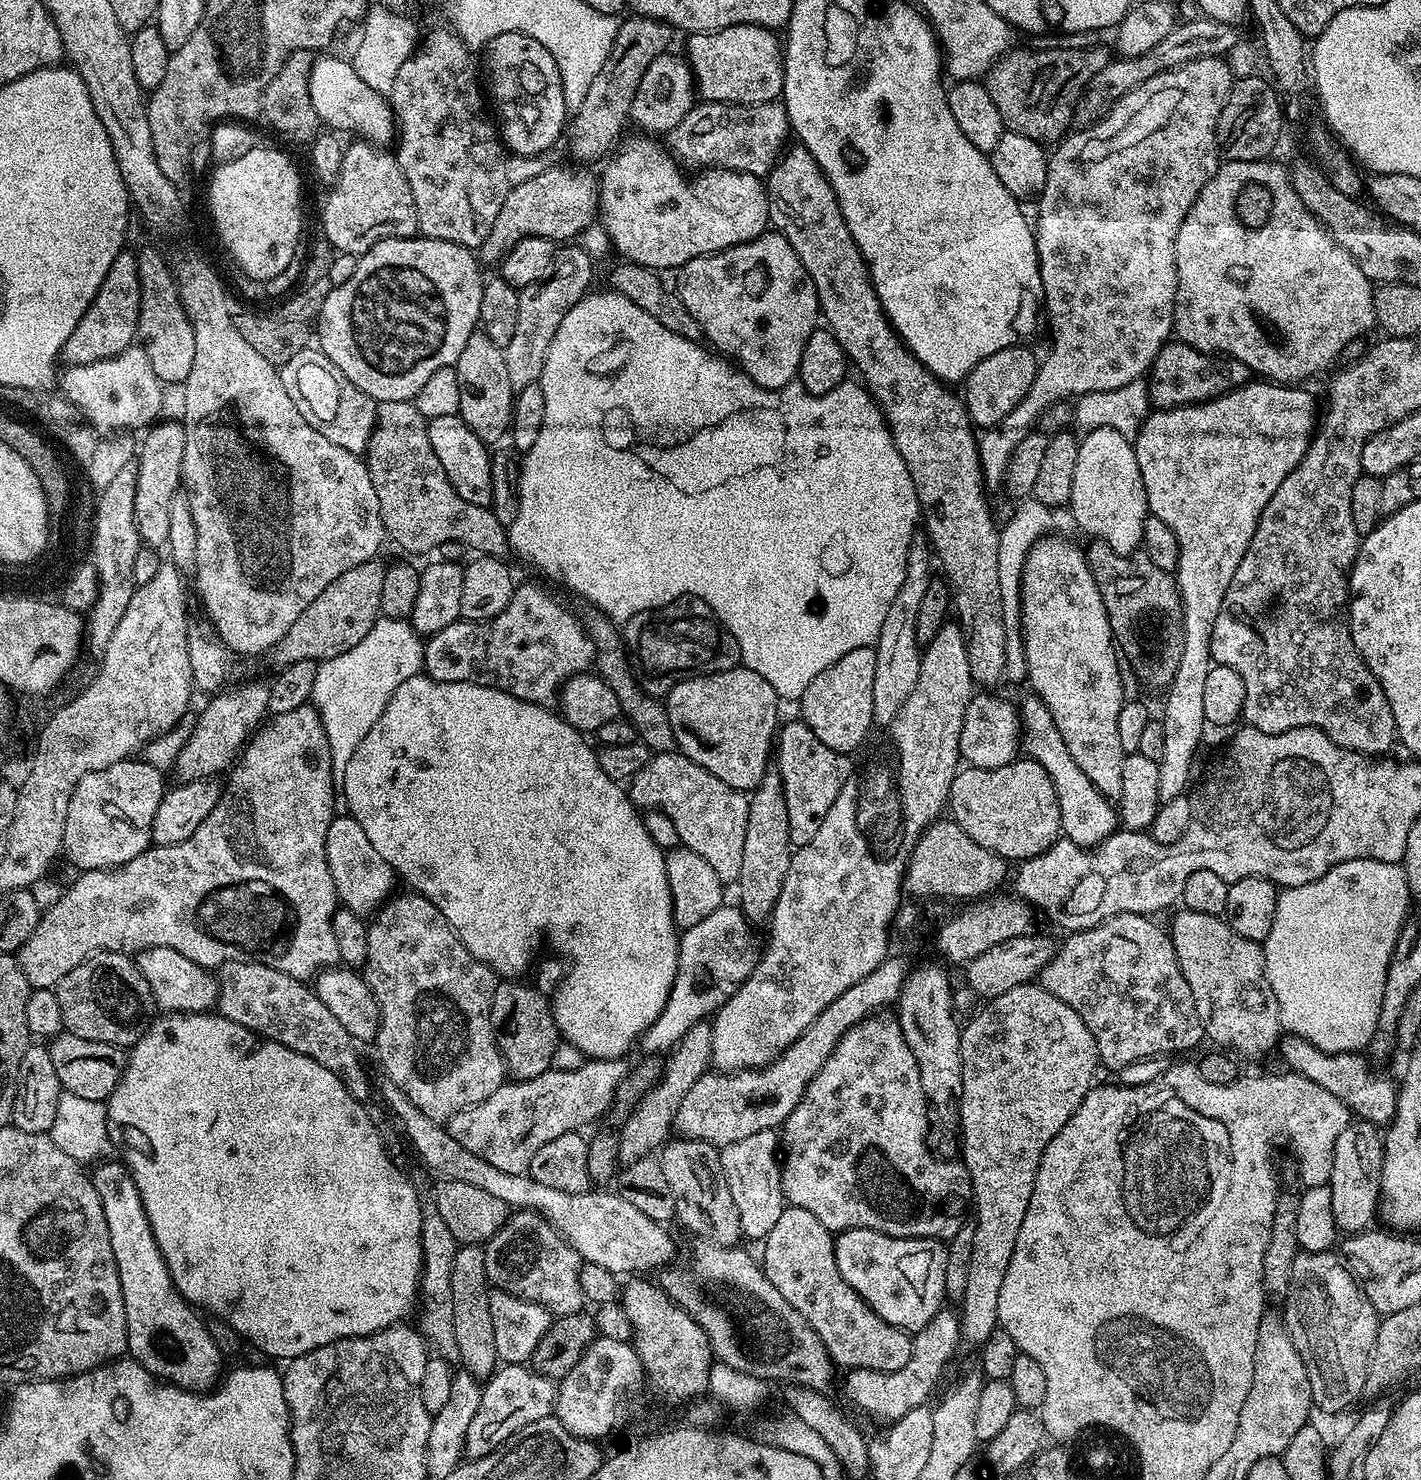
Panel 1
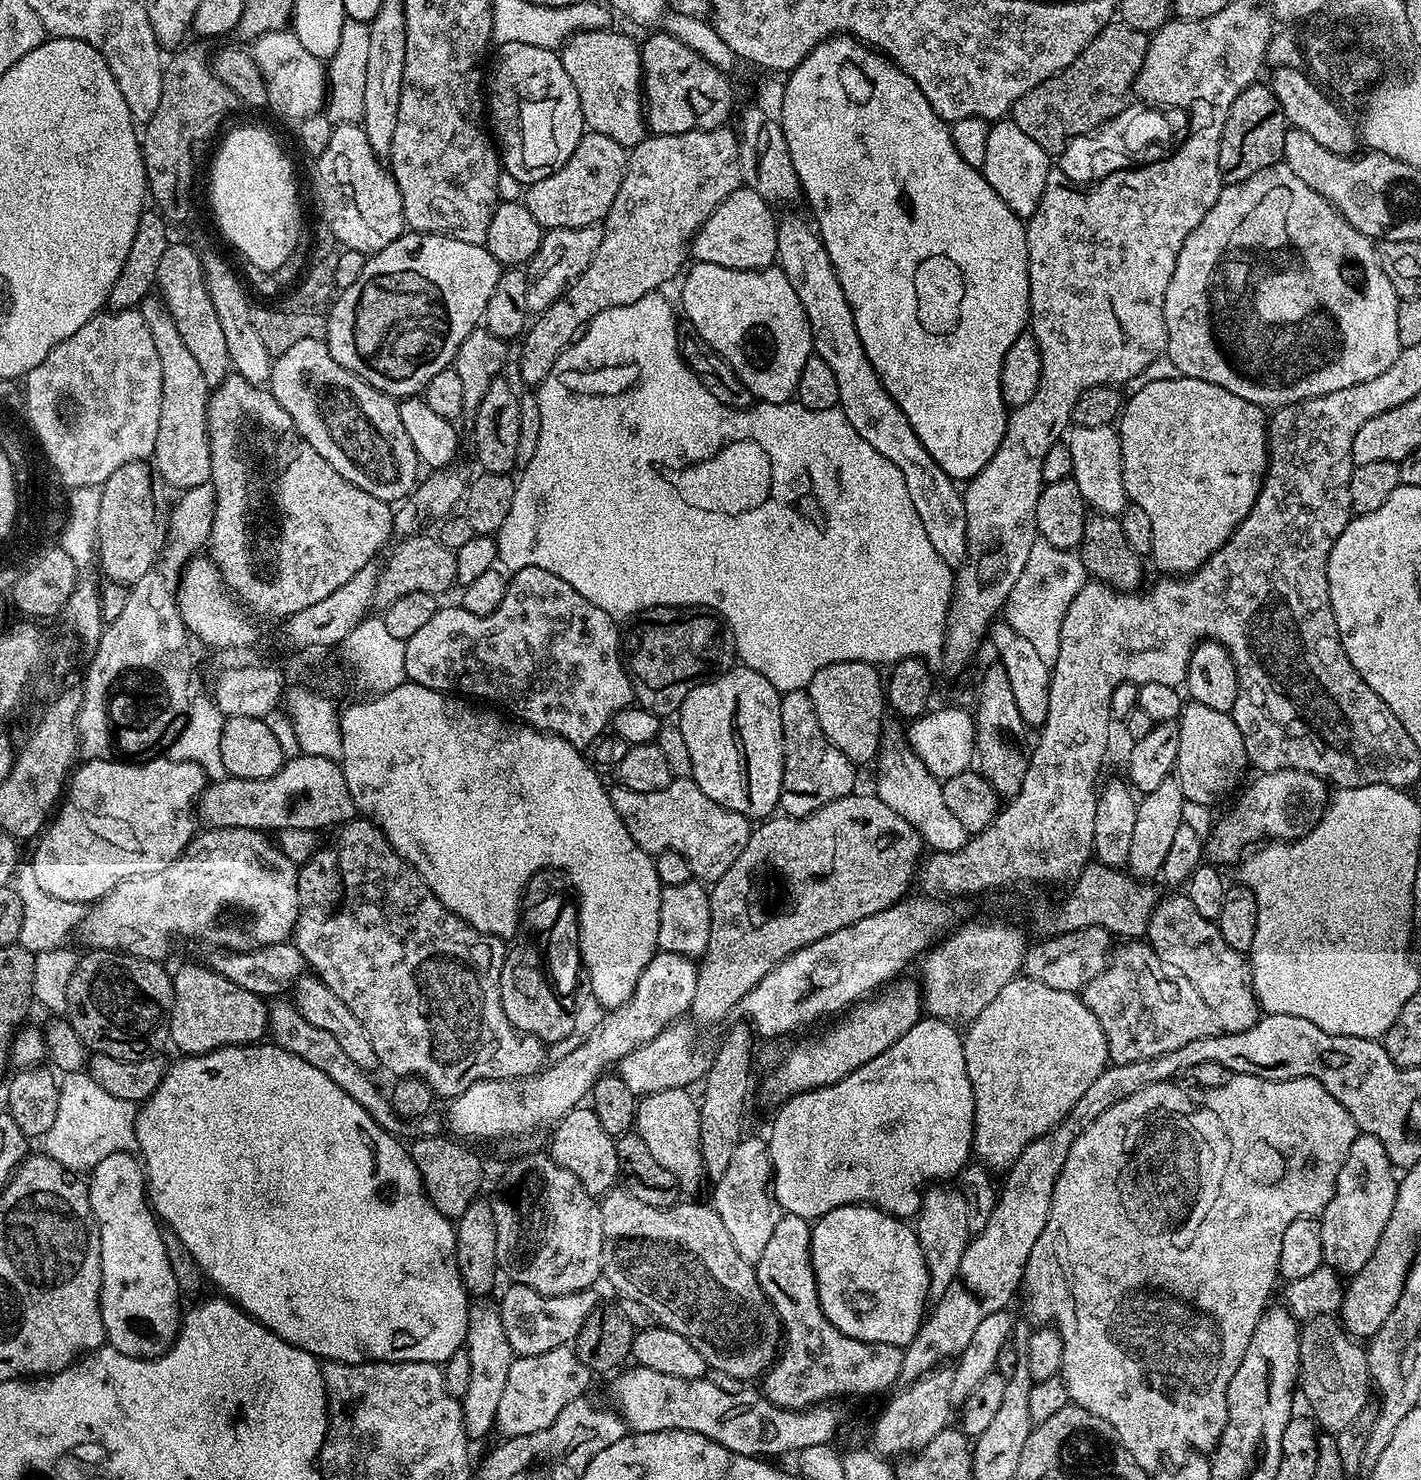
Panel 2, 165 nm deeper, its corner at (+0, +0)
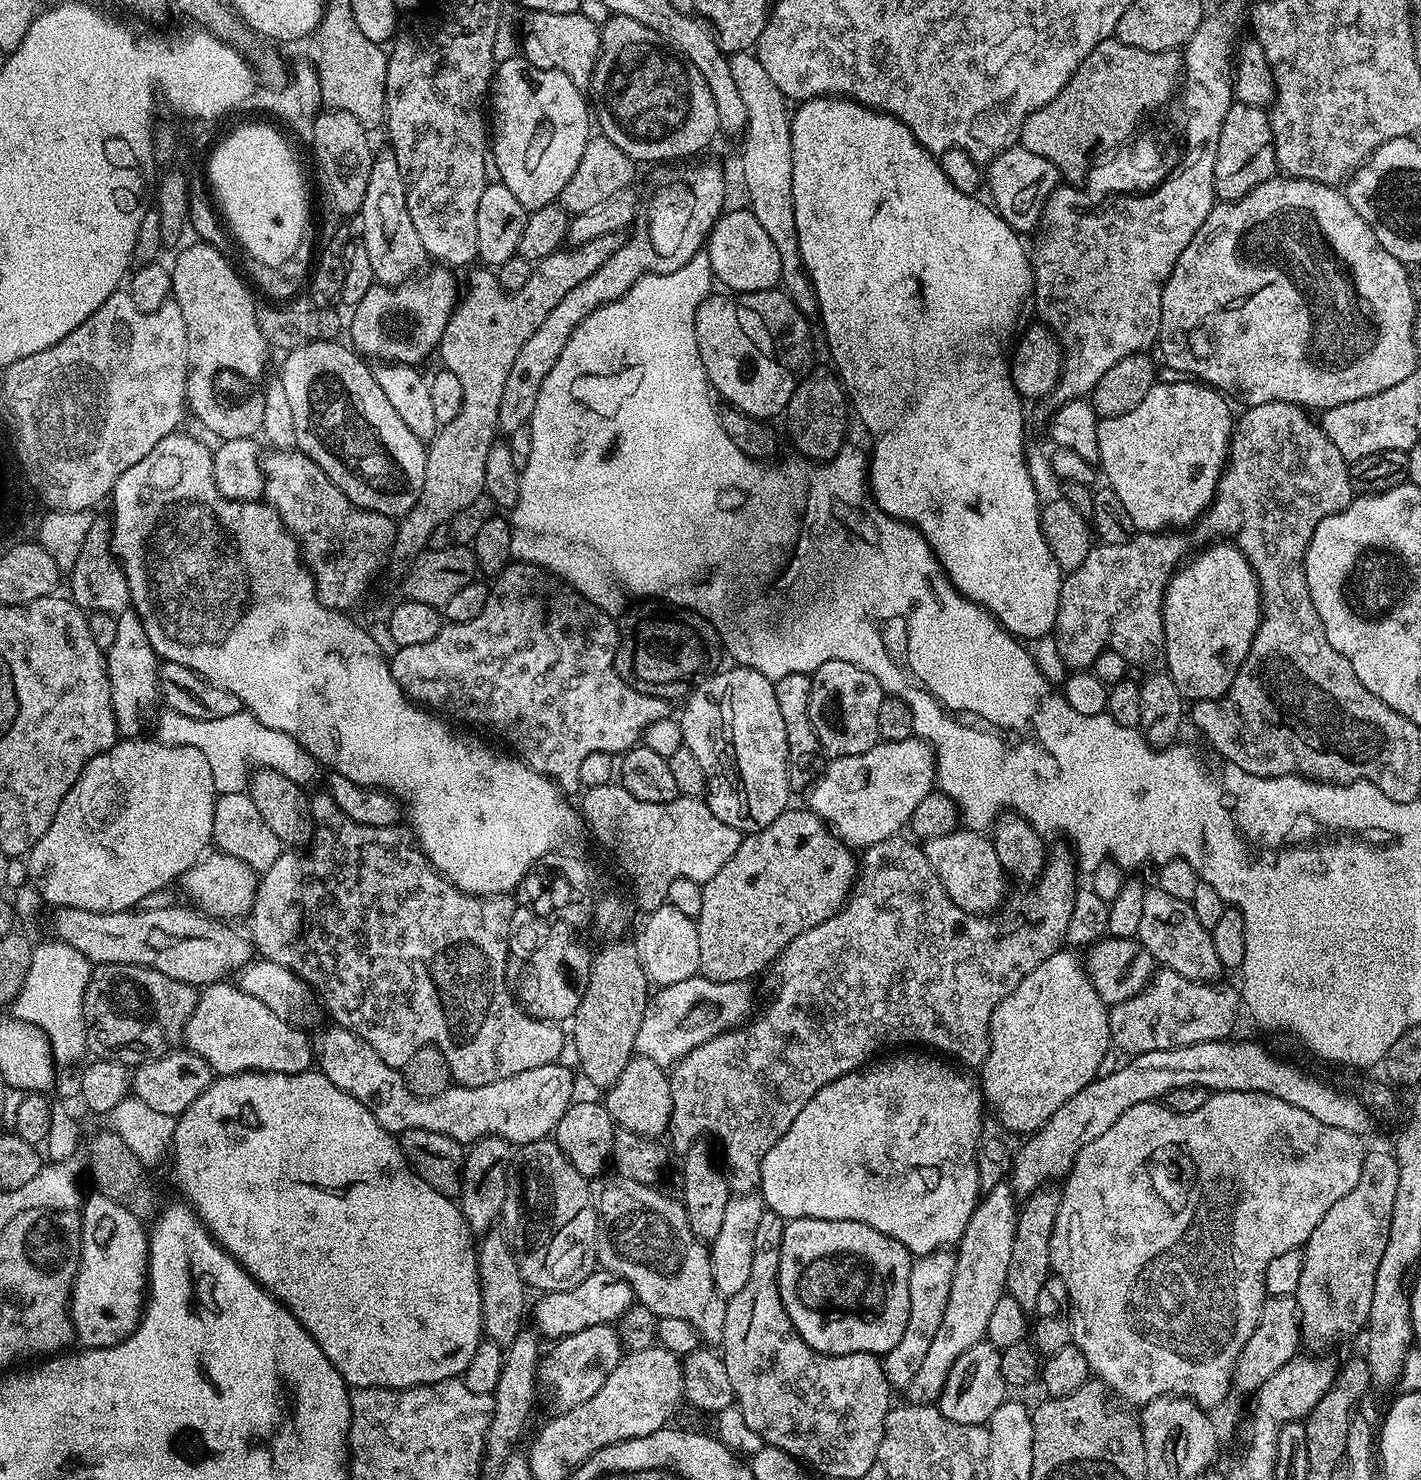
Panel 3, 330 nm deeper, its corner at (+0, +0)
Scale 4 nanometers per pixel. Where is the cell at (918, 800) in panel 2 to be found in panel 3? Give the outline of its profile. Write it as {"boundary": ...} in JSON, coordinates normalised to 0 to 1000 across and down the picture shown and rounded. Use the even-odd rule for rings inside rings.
{"boundary":[[[673,561],[650,568],[649,572],[666,604],[671,612],[674,612],[679,618],[695,619],[700,617],[707,610],[708,590],[705,582],[702,582],[702,574],[700,574],[695,564],[683,561]]]}

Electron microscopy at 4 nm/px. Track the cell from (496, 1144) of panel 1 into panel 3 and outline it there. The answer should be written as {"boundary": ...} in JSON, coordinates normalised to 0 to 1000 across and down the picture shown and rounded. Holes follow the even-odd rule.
{"boundary":[[[490,658],[482,661],[481,664],[474,664],[474,666],[462,667],[458,671],[455,685],[452,688],[452,693],[449,696],[448,711],[468,720],[477,718],[483,712],[486,712],[486,709],[500,704],[500,701],[505,699],[521,694],[530,686],[529,666],[525,662],[514,662],[505,665],[503,662],[498,662],[496,659]]]}

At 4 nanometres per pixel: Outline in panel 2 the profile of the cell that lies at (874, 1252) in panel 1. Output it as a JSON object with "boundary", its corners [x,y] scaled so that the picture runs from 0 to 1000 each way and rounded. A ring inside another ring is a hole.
{"boundary":[[[613,814],[590,815],[581,822],[574,822],[570,836],[570,850],[578,888],[581,888],[583,893],[593,899],[593,901],[607,907],[624,907],[634,909],[638,909],[646,901],[654,874],[652,850],[641,826],[633,822],[626,822]]]}

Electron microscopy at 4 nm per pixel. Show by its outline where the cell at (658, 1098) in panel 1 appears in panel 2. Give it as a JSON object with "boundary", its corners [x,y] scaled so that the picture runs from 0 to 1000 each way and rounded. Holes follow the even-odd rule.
{"boundary":[[[600,536],[590,539],[576,547],[573,547],[573,550],[569,551],[546,550],[543,553],[538,553],[534,558],[530,559],[528,569],[525,569],[525,574],[522,574],[522,577],[519,577],[519,580],[517,580],[517,585],[514,585],[514,588],[511,588],[511,591],[508,591],[508,593],[505,593],[500,598],[498,604],[500,636],[497,639],[495,646],[492,647],[491,649],[490,663],[488,664],[488,677],[486,682],[486,686],[488,686],[486,689],[490,693],[505,692],[510,689],[510,690],[512,690],[513,689],[512,686],[515,683],[517,684],[519,683],[521,675],[540,657],[543,656],[543,652],[549,651],[562,641],[567,640],[570,636],[576,636],[576,634],[581,634],[581,631],[587,631],[587,628],[593,628],[593,626],[598,626],[612,618],[618,618],[621,615],[633,610],[634,608],[640,605],[639,599],[643,597],[645,594],[646,587],[652,576],[650,567],[647,566],[646,561],[643,561],[643,558],[640,558],[640,555],[638,555],[638,553],[629,550],[629,547],[626,547],[626,545],[624,545],[624,542],[621,542],[616,536],[605,537]]]}

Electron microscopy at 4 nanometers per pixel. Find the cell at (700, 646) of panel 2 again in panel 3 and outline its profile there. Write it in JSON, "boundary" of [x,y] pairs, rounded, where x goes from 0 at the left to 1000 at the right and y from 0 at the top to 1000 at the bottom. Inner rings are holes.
{"boundary":[[[450,407],[448,411],[443,410],[436,420],[436,435],[433,438],[433,452],[446,466],[458,470],[465,470],[471,474],[478,474],[484,468],[498,459],[507,451],[508,436],[507,428],[501,420],[484,411],[477,411],[469,407]]]}

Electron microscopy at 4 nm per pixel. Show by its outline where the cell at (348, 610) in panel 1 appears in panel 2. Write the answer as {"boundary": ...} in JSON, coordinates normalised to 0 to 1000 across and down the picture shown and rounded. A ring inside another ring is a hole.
{"boundary":[[[293,361],[284,363],[281,368],[273,376],[272,380],[267,384],[267,390],[265,394],[265,404],[263,406],[265,411],[274,411],[280,404],[286,401],[296,400],[309,403],[315,397],[321,395],[321,374],[320,372],[311,369],[306,361],[298,362]]]}

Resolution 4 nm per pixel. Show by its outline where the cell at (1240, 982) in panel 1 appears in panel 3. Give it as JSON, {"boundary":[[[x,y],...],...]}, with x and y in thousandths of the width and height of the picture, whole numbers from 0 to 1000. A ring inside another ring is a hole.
{"boundary":[[[815,599],[809,599],[805,603],[804,623],[799,632],[802,638],[809,642],[816,654],[823,654],[832,658],[832,661],[845,664],[855,663],[855,659],[859,659],[860,655],[854,642],[852,629],[843,623],[837,609],[825,607]]]}

